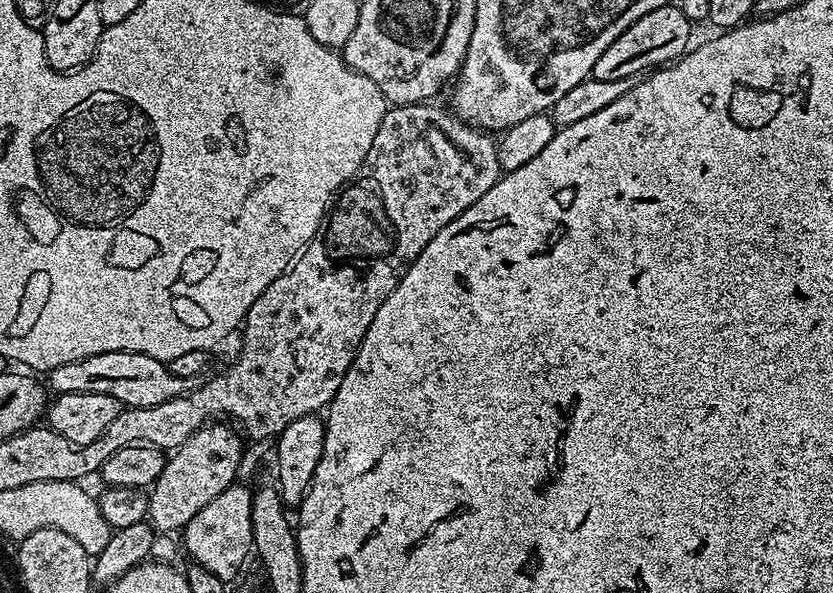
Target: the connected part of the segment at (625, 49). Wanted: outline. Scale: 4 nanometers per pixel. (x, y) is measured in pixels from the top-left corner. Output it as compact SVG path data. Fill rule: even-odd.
M672 2L658 6L658 10L650 10L650 14L642 14L638 22L622 30L622 34L618 34L618 38L614 38L614 42L610 42L606 50L602 50L598 62L594 62L591 79L618 82L622 78L639 77L657 66L667 65L689 51L693 43L692 28L693 21L688 20L680 7Z

